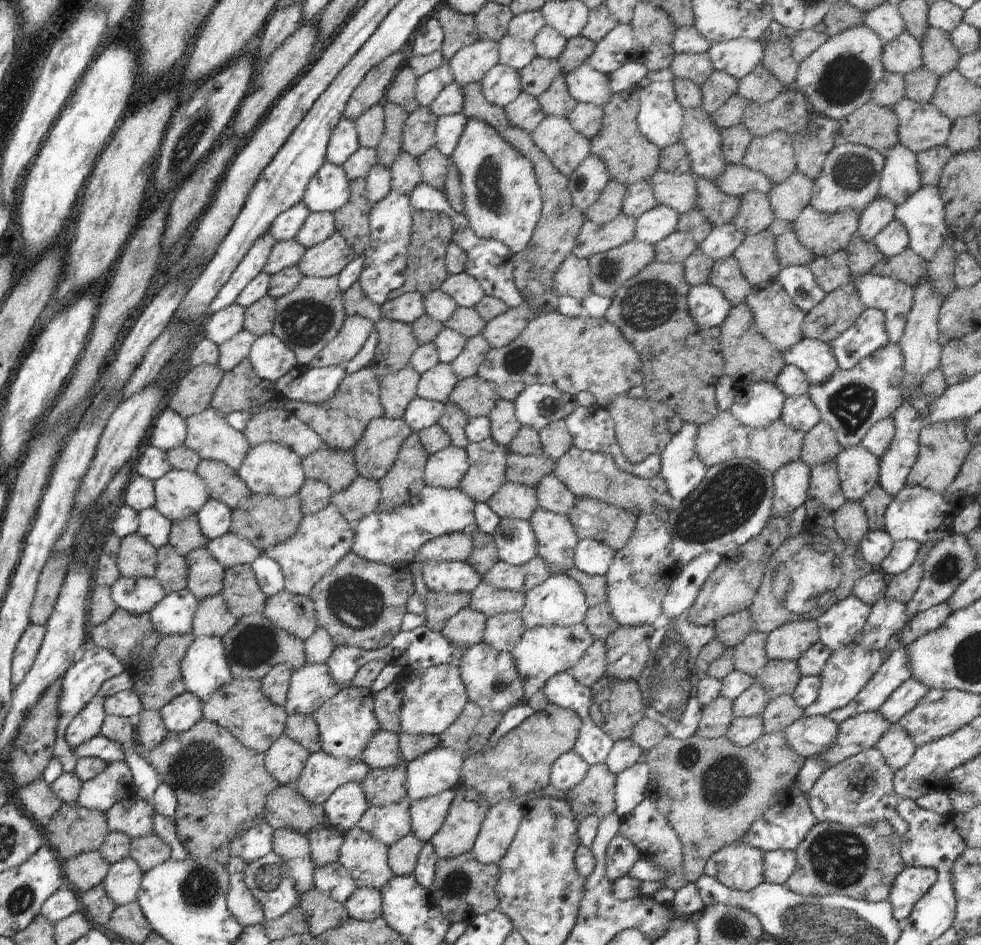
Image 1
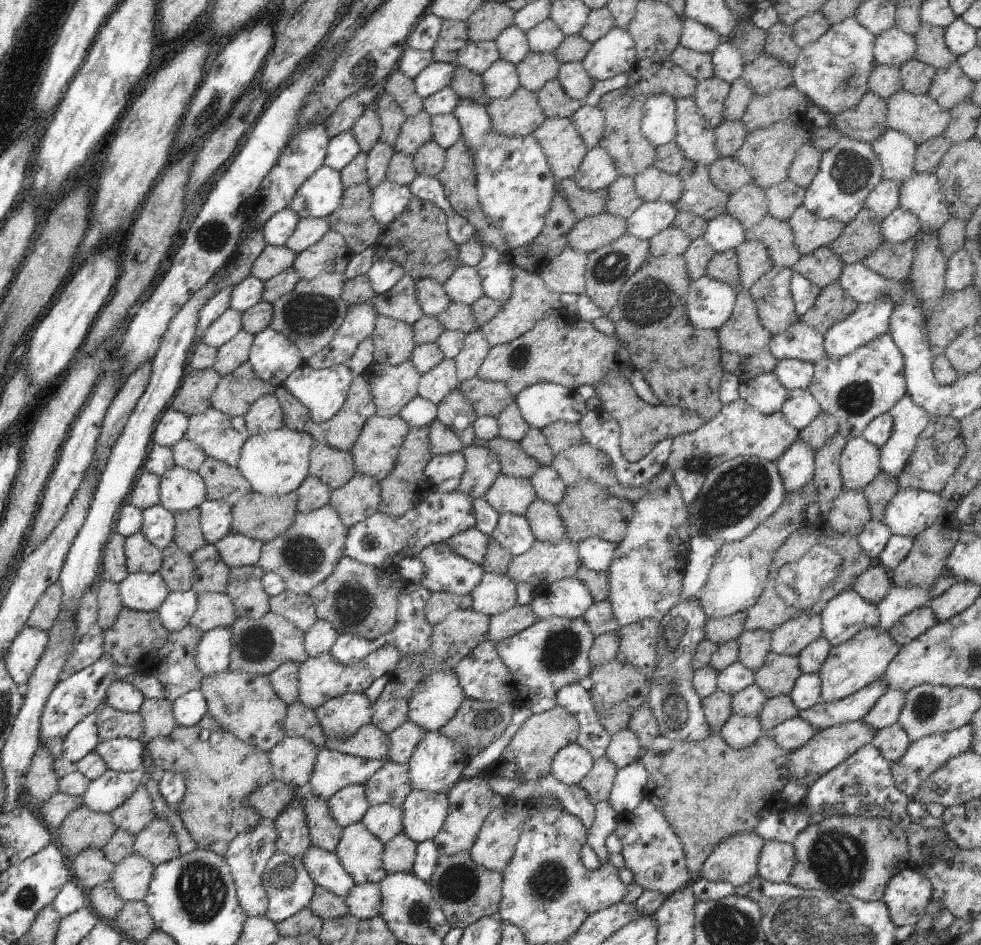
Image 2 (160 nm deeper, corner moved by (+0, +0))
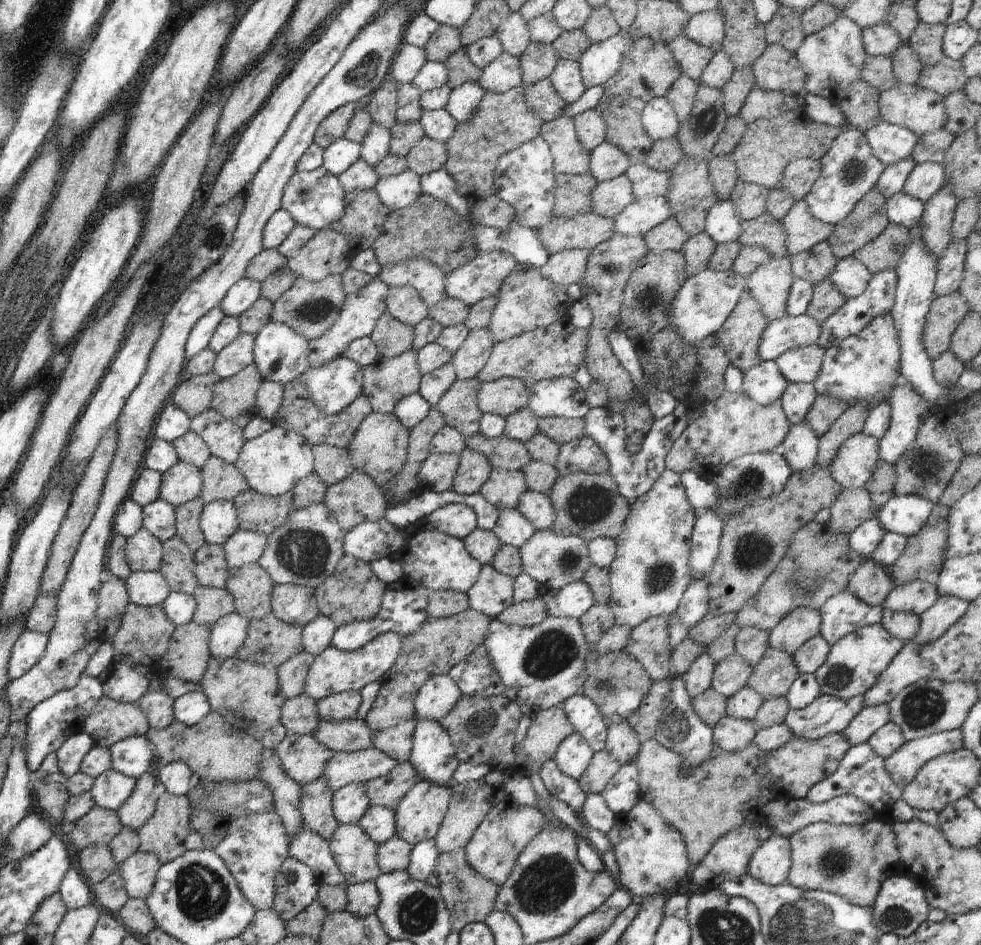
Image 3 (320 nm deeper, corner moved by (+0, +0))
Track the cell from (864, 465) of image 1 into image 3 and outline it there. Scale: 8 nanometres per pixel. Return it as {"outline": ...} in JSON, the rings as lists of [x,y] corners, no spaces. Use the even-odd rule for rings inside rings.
{"outline":[[[859,432],[844,440],[826,469],[842,488],[857,489],[870,480],[879,460],[879,440]]]}

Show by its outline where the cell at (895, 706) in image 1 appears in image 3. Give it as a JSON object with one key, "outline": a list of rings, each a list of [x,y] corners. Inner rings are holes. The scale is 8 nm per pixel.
{"outline":[[[887,704],[864,707],[858,714],[854,715],[842,734],[852,745],[866,743],[874,732],[890,722],[889,712]]]}

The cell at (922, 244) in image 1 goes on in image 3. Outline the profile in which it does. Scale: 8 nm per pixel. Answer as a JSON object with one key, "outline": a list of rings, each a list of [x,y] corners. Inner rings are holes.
{"outline":[[[918,163],[908,175],[903,192],[921,200],[924,204],[936,196],[945,178],[945,170],[940,163]]]}

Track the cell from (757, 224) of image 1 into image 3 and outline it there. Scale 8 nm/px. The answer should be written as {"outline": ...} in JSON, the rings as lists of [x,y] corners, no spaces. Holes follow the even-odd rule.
{"outline":[[[738,180],[729,199],[734,203],[741,220],[749,221],[767,212],[769,191],[770,189],[765,186]]]}

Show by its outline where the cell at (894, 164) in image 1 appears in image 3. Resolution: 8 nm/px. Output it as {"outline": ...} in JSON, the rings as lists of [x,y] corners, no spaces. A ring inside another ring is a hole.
{"outline":[[[884,120],[869,128],[864,134],[874,156],[885,166],[912,157],[912,151],[919,139],[907,128]]]}

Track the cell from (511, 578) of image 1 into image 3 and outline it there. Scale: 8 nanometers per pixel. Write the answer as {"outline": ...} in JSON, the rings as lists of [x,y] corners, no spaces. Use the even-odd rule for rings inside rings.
{"outline":[[[548,529],[536,531],[519,551],[523,572],[538,584],[548,584],[553,589],[561,589],[567,584],[582,581],[585,572],[593,564],[585,540],[576,535],[559,535]]]}

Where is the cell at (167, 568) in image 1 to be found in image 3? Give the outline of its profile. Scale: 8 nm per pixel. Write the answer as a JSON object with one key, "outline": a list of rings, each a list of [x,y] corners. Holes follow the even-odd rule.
{"outline":[[[178,536],[163,542],[163,557],[159,571],[172,591],[193,595],[197,578],[193,550]]]}

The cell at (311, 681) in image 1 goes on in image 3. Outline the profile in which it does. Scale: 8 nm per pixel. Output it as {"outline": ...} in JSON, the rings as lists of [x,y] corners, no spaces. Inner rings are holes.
{"outline":[[[392,631],[380,634],[355,651],[341,651],[330,645],[319,655],[315,655],[315,659],[307,672],[304,691],[315,701],[319,701],[336,693],[359,691],[367,684],[380,682],[398,658],[401,637]]]}

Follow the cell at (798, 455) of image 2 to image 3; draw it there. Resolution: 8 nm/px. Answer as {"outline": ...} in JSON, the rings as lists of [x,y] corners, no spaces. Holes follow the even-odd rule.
{"outline":[[[806,422],[793,424],[775,451],[782,454],[793,471],[803,471],[818,464],[819,437]]]}

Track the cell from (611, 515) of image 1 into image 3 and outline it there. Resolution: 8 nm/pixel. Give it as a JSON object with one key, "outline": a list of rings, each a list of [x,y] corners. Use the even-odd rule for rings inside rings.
{"outline":[[[582,469],[568,476],[559,476],[547,496],[556,513],[551,530],[559,535],[579,536],[586,542],[596,537],[615,539],[624,530],[632,507],[619,493],[616,481],[609,472],[596,473]]]}

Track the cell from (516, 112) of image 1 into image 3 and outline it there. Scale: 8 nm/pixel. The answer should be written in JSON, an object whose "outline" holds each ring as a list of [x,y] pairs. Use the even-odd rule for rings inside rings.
{"outline":[[[523,85],[505,93],[485,91],[475,115],[468,122],[457,123],[454,134],[445,142],[445,171],[454,177],[458,192],[467,200],[468,212],[479,228],[507,231],[515,210],[498,198],[494,170],[499,158],[539,136],[542,122],[527,105]]]}

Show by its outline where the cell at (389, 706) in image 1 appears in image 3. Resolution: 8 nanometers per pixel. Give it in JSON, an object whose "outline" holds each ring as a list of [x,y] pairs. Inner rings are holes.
{"outline":[[[470,608],[444,618],[428,615],[418,630],[401,637],[398,658],[386,676],[380,680],[379,695],[365,716],[364,722],[368,728],[372,731],[386,730],[402,721],[416,718],[413,702],[420,688],[434,675],[448,675],[452,667],[461,660],[466,660],[476,647],[482,645],[491,620],[489,616]]]}

